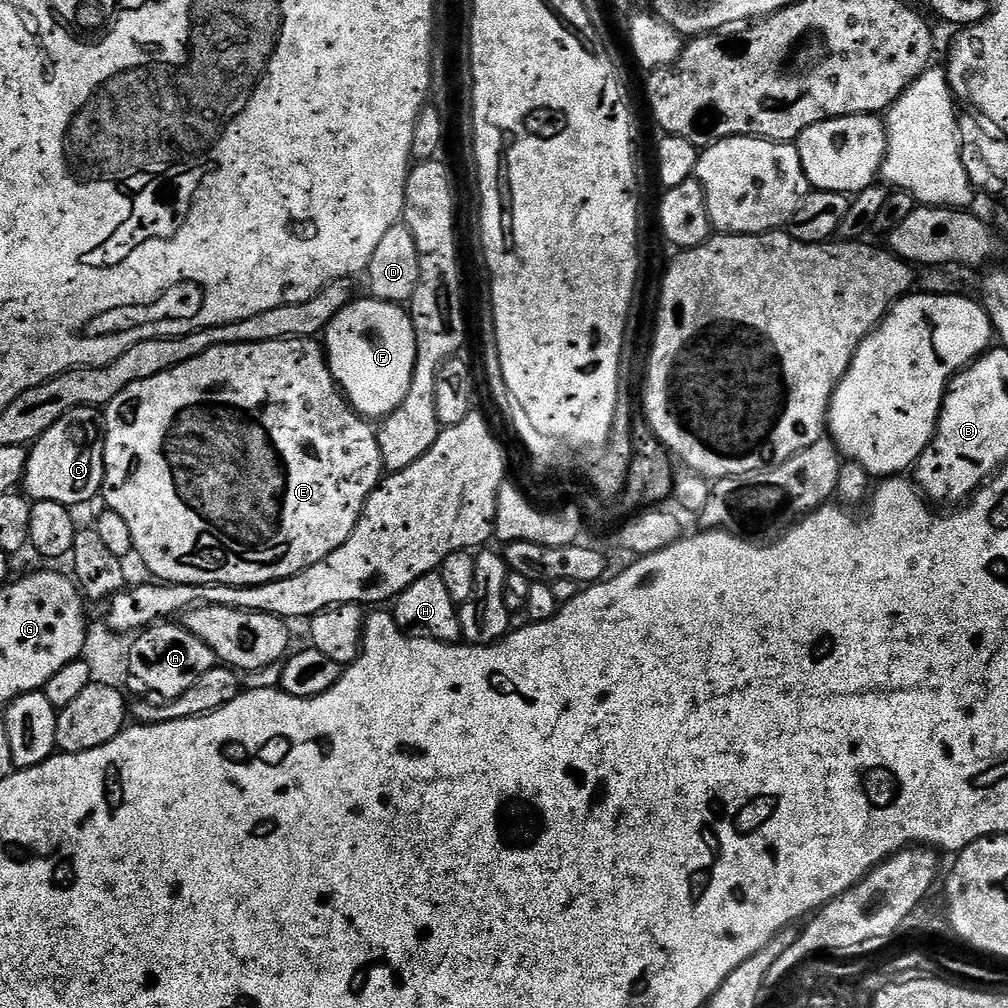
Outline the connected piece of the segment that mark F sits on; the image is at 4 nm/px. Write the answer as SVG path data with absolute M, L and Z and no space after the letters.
M371 298L353 299L322 334L328 369L353 410L376 422L398 408L410 388L416 361L411 315L401 305Z

